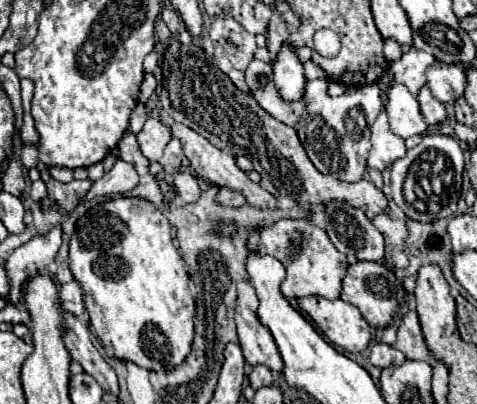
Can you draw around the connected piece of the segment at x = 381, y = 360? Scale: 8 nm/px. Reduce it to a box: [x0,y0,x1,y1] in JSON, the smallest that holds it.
[371,341,405,369]

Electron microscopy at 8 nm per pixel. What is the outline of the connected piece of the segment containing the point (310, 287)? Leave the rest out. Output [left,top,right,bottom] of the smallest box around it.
[257,219,345,299]

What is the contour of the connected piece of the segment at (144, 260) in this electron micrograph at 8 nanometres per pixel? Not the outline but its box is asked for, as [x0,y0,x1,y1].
[69,197,195,371]

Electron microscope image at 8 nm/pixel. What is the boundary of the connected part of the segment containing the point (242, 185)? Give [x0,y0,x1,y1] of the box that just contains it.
[169,123,275,207]

